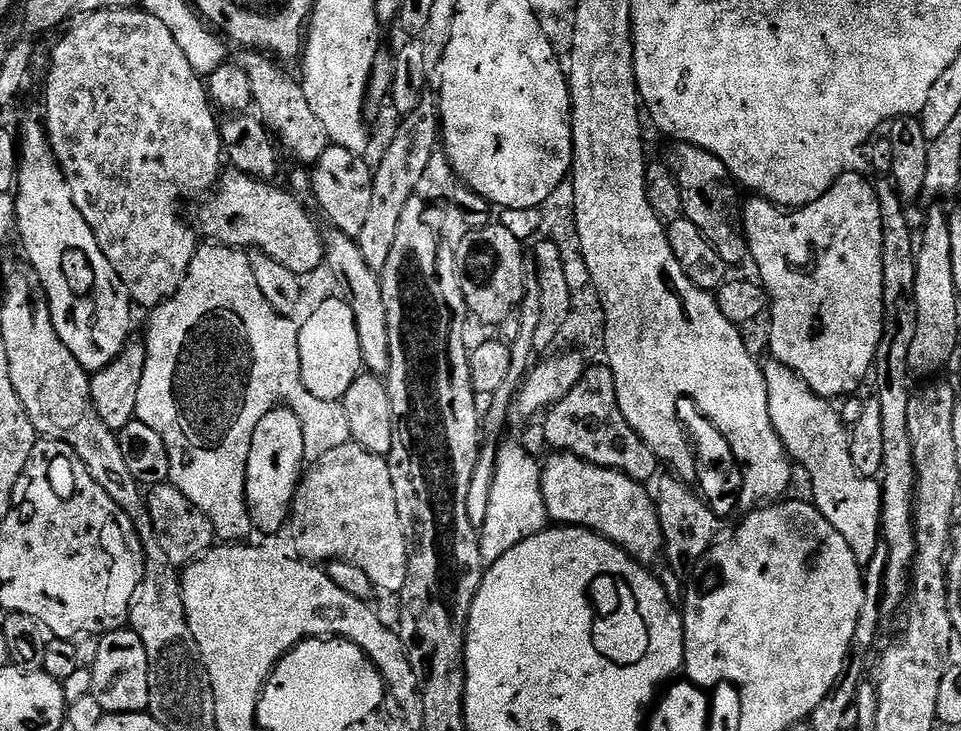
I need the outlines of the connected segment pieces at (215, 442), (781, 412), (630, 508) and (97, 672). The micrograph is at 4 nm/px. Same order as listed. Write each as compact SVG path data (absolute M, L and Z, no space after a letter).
M211 242L212 244L201 243L197 247L194 258L190 262L188 267L188 273L184 275L184 280L180 283L179 290L176 291L169 300L164 301L151 313L152 321L148 324L148 340L146 339L146 357L144 361L144 374L142 376L142 382L140 383L140 389L138 390L138 406L136 407L135 419L146 422L146 426L154 426L154 430L158 430L158 434L162 434L162 438L166 442L168 447L168 453L172 459L172 475L170 477L171 483L175 484L178 489L182 490L182 494L186 494L186 497L190 498L190 502L194 506L198 507L205 513L207 520L213 523L215 528L215 535L224 542L240 542L245 538L253 535L254 529L252 526L252 519L248 513L248 503L244 497L244 491L246 490L246 466L248 465L248 459L250 458L250 442L254 438L254 430L258 426L258 422L262 422L262 418L266 418L266 414L270 414L270 410L274 410L277 406L283 405L287 396L292 396L296 391L301 391L302 385L300 382L300 324L297 321L292 320L290 317L285 316L283 313L276 311L272 308L270 302L263 296L262 290L258 286L258 282L255 280L254 270L250 263L250 256L247 251L238 248L229 248L219 242Z
M779 362L765 363L763 365L768 397L770 398L770 422L774 422L774 430L778 438L784 443L784 449L797 465L800 464L808 471L812 479L812 496L816 508L828 519L830 526L850 542L854 550L856 561L861 566L867 566L872 561L874 554L882 548L882 513L884 511L884 493L879 479L865 478L854 466L850 432L841 420L841 413L836 408L832 409L833 401L820 396L802 379L792 368Z
M556 450L551 454L548 461L543 461L541 474L542 496L549 521L597 532L645 566L652 566L659 556L661 559L665 555L660 509L653 493L651 496L641 481L614 468L598 466L573 452Z
M121 626L115 632L99 637L96 657L90 661L92 670L91 699L104 714L114 712L148 712L152 693L152 665L148 663L148 651L142 638L131 627Z

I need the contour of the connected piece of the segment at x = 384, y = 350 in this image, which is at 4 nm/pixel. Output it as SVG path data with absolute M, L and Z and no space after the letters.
M332 230L324 237L326 263L332 267L346 285L352 308L356 311L360 345L364 354L367 371L372 374L384 374L392 367L390 334L388 333L388 305L382 298L378 274L366 264L362 250L351 236Z

